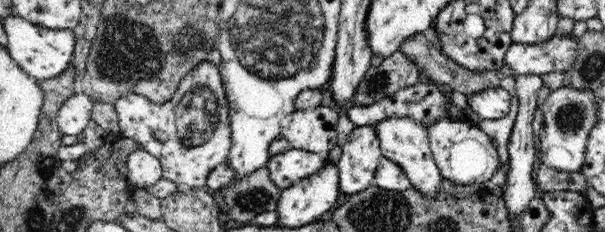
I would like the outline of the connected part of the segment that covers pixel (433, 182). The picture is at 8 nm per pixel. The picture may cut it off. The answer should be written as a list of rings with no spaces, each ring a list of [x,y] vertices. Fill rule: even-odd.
[[[407,116],[385,118],[376,122],[374,126],[375,133],[379,137],[382,156],[395,161],[405,171],[411,186],[417,187],[430,200],[431,198],[437,198],[436,194],[442,189],[441,180],[443,178],[430,150],[428,128]]]

